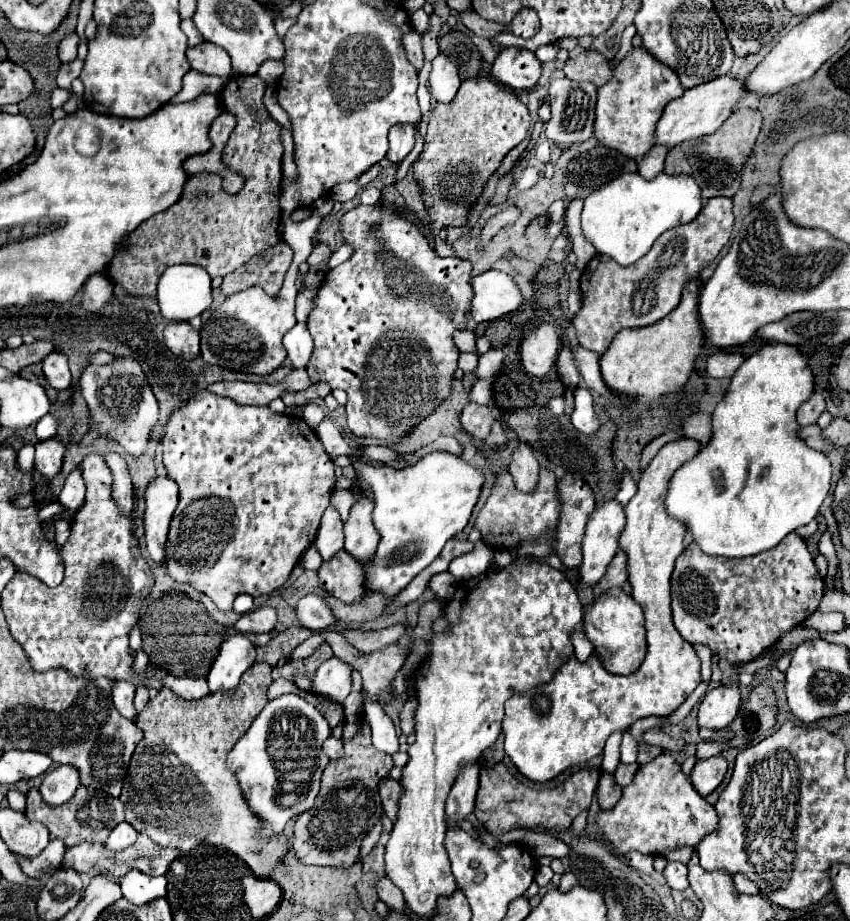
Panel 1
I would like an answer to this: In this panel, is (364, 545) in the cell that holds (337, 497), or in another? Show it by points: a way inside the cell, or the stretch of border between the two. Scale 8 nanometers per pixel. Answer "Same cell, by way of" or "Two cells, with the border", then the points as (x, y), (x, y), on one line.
Two cells, with the border (344, 523), (349, 519), (349, 511), (353, 506), (355, 498), (348, 489)

